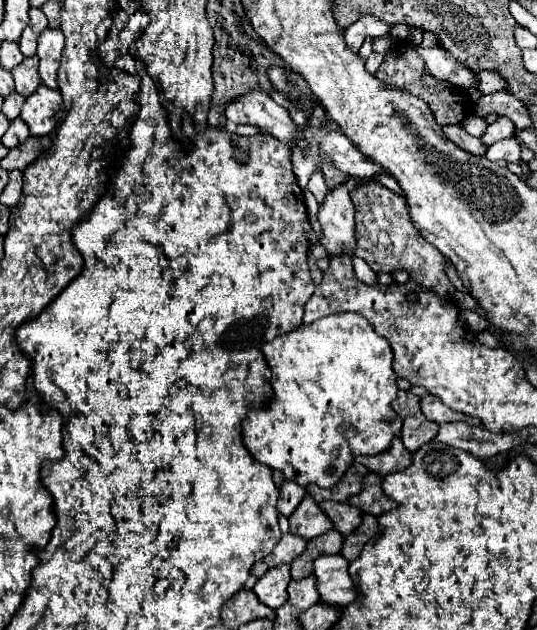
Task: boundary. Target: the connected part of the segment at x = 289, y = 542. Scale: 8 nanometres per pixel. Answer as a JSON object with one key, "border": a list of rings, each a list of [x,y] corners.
{"border":[[[285,533],[285,535],[281,537],[281,541],[277,543],[277,547],[273,549],[273,553],[271,553],[267,559],[263,559],[263,561],[259,561],[259,563],[253,565],[251,575],[261,577],[267,569],[271,569],[271,567],[275,567],[275,565],[291,563],[295,557],[299,557],[299,555],[303,553],[305,545],[307,545],[307,539],[301,539],[301,537],[297,537],[297,535]]]}

